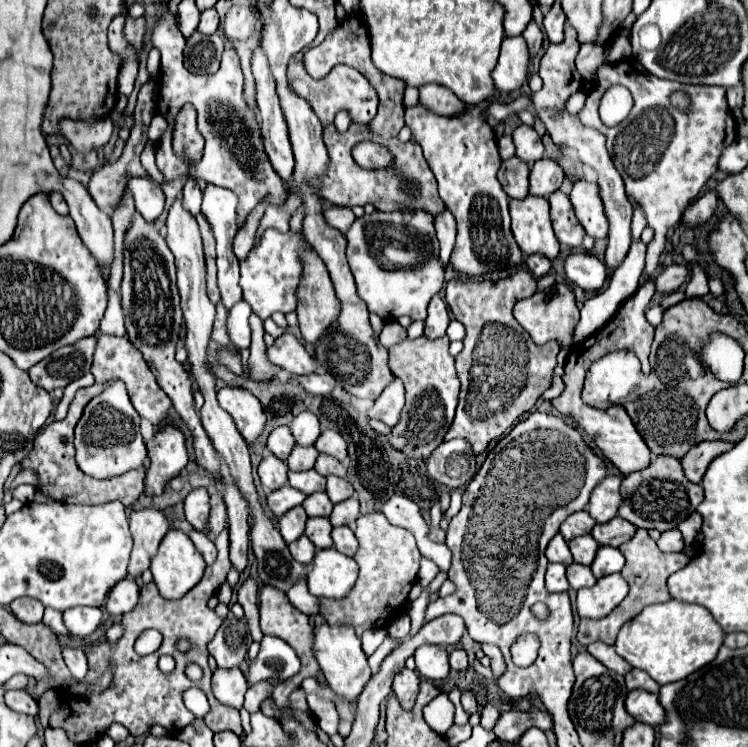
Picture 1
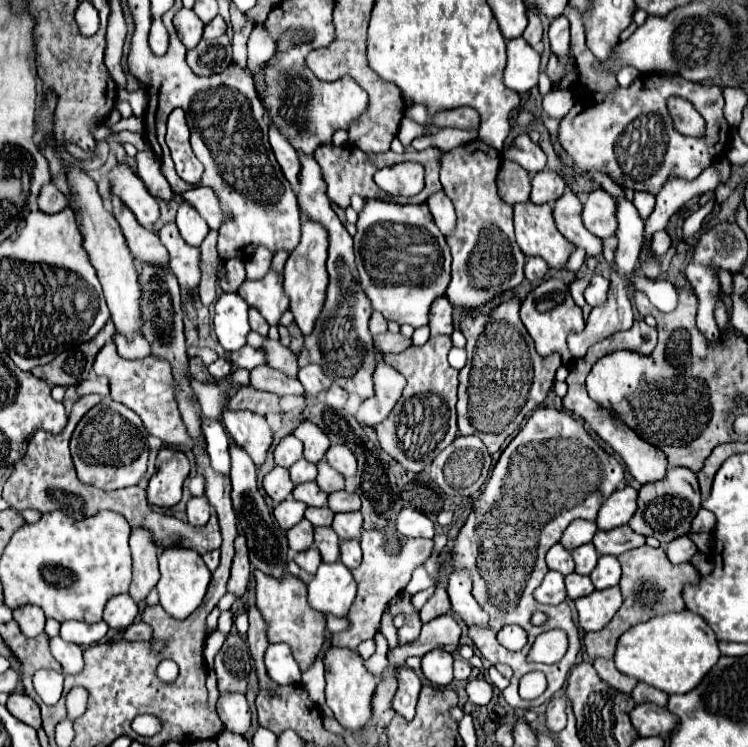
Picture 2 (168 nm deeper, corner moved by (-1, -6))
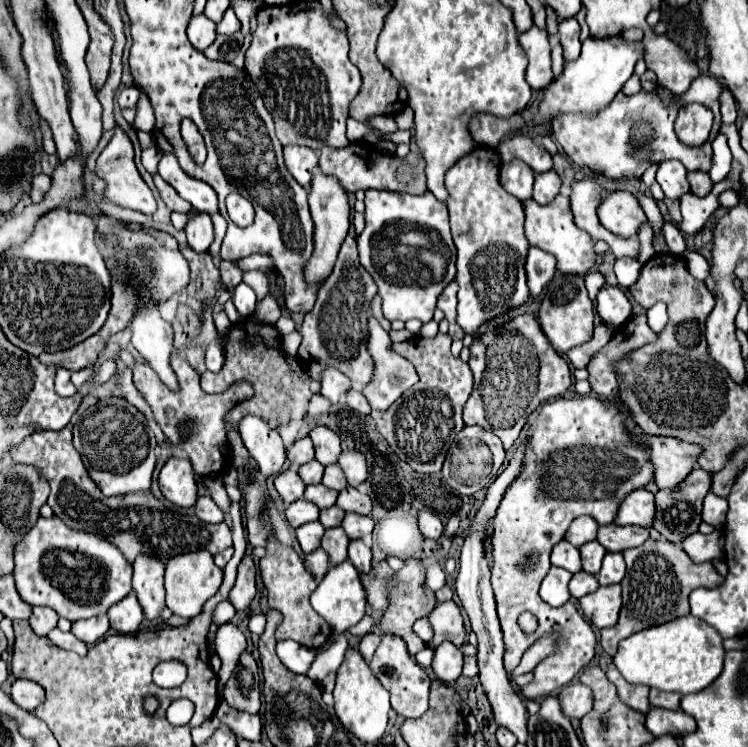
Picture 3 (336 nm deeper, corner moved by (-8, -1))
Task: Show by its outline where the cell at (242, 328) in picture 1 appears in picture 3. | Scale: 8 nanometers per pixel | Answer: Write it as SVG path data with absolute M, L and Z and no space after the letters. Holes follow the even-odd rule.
M240 283L234 291L230 291L230 299L242 317L248 317L256 305L256 293L246 283Z

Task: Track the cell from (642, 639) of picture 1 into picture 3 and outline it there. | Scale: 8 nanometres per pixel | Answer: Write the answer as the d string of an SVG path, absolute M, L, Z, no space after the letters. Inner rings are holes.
M686 615L626 637L620 641L618 653L612 657L612 661L628 683L640 683L686 695L702 691L720 675L724 647L720 633L712 625L694 615Z

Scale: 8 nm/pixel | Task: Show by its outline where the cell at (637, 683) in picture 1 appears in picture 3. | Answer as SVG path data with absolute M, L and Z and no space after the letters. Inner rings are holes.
M650 689L650 705L662 709L680 709L680 693L664 693L660 689Z

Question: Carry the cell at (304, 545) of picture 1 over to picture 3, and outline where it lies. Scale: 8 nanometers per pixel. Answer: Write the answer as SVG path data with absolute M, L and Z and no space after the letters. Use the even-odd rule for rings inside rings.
M316 549L316 551L312 551L312 553L308 553L306 557L304 557L304 565L306 565L306 569L314 575L314 577L324 577L324 573L328 571L328 567L330 567L330 559L328 559L328 553L324 551L324 549Z

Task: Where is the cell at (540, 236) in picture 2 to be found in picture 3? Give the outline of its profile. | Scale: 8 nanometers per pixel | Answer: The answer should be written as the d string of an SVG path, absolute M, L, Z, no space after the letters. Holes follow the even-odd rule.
M558 195L552 203L548 205L538 205L534 199L524 201L524 211L526 211L526 239L530 245L540 247L556 257L556 265L562 273L576 273L584 275L590 271L590 267L596 261L596 255L592 251L592 237L578 229L572 221L572 211L570 211L570 201L564 195Z

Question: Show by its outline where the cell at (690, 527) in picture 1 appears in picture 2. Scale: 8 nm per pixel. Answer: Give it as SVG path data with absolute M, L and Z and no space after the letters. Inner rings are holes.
M701 508L697 512L697 516L693 518L693 524L691 524L691 532L711 532L715 526L715 514Z

